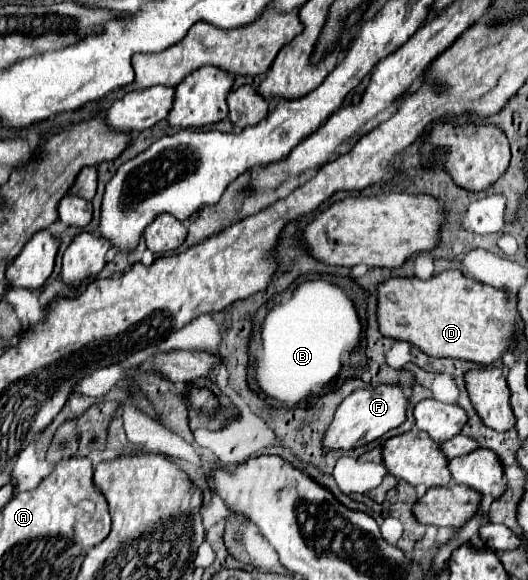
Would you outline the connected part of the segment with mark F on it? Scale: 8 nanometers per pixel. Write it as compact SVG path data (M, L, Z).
M382 383L378 387L364 387L350 393L338 407L332 425L326 431L324 447L328 449L352 449L358 445L366 445L378 437L382 437L386 431L398 427L406 421L406 409L408 409L410 395L404 391L402 385L388 385Z

